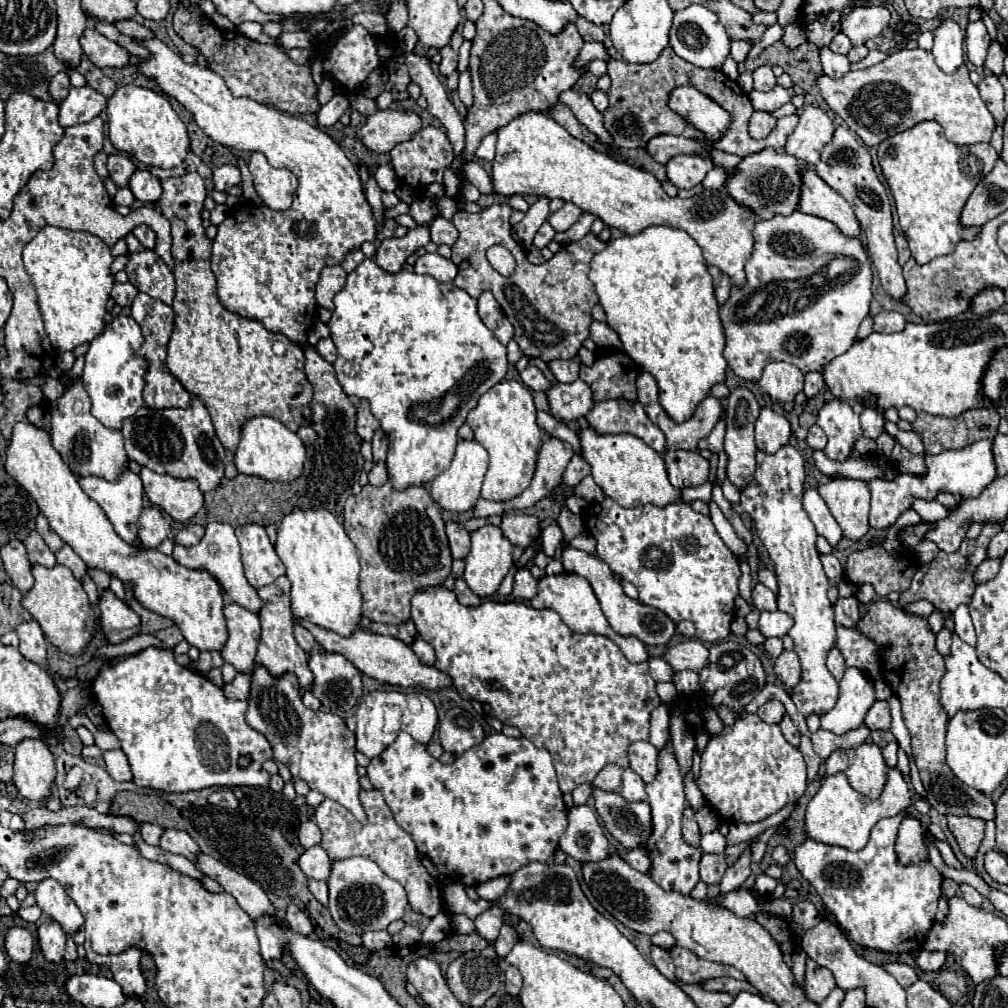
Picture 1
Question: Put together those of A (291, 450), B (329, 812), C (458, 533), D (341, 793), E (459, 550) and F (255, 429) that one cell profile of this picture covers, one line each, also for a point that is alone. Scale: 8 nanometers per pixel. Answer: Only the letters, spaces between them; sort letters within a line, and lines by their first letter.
A F
B
C E
D

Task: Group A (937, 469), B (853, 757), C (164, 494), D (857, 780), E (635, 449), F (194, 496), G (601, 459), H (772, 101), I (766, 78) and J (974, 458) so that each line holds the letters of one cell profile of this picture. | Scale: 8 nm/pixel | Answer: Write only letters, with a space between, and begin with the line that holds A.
A J
B D
C F
E G
H
I

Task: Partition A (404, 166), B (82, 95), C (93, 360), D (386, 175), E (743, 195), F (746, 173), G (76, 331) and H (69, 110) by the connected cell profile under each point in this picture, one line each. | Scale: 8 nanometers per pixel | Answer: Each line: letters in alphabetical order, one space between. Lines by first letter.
A
B H
C
D
E F
G

